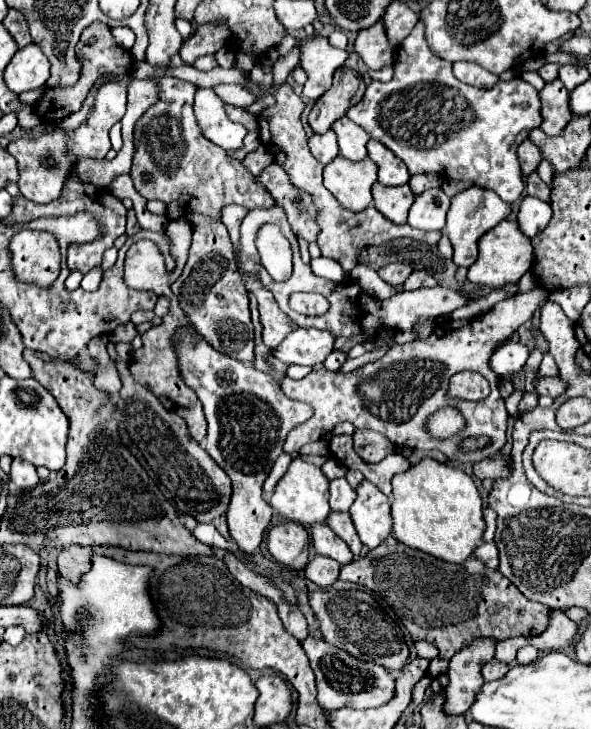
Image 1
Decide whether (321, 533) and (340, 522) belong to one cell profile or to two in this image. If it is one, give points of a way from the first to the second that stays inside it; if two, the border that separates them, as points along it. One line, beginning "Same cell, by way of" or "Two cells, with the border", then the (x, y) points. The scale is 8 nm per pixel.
Two cells, with the border (326, 522), (332, 528), (332, 531), (342, 541), (346, 542), (355, 558)

